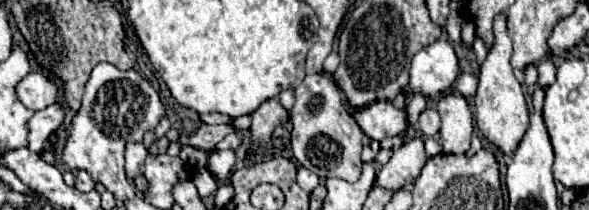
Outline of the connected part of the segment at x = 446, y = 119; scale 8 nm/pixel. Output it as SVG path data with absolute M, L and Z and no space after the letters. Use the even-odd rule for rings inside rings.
M450 92L438 102L438 112L442 118L440 144L446 154L464 154L470 146L474 132L472 112L462 94Z

